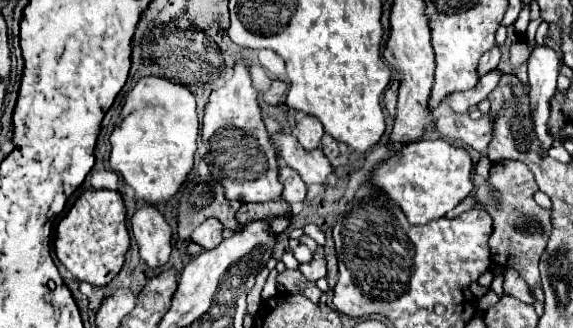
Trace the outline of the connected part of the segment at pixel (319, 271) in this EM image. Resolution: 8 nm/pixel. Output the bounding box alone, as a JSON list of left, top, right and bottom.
[299,246,327,282]

